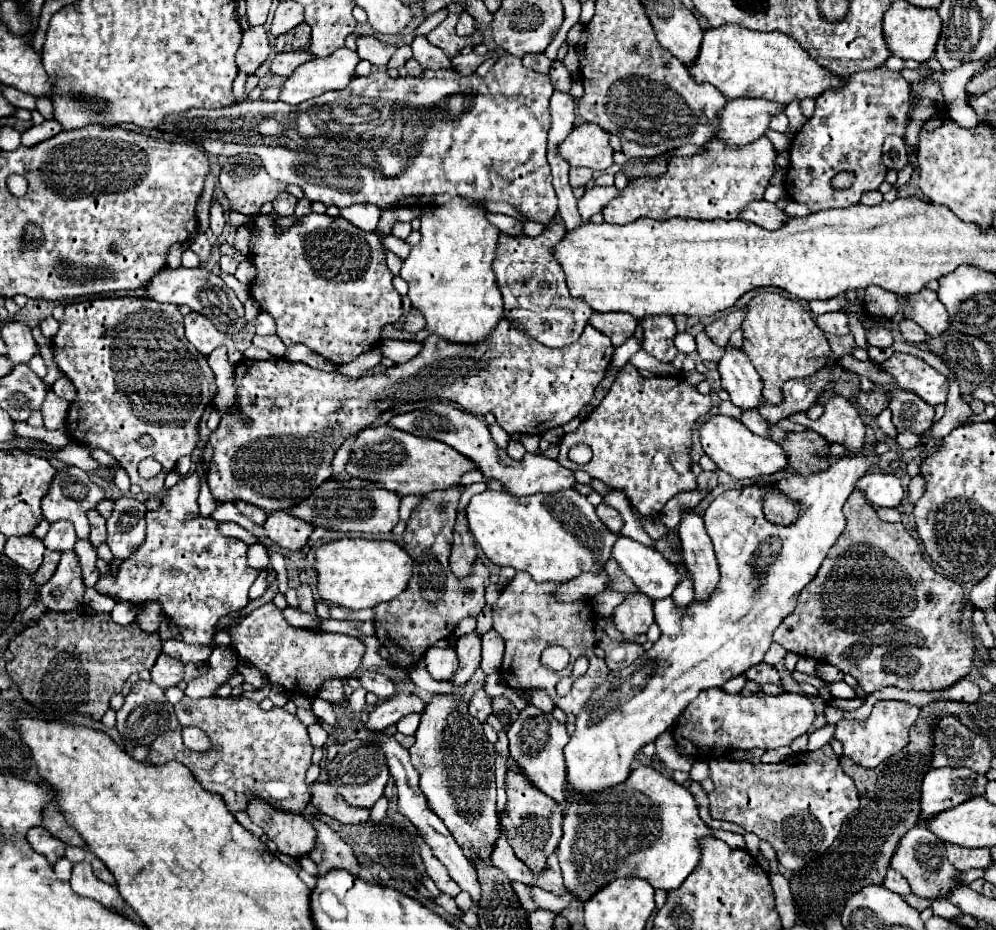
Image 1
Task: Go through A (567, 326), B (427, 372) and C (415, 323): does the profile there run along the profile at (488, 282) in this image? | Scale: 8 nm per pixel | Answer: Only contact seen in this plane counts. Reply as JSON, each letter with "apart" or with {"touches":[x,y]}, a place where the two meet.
{"A":{"touches":[495,276]},"B":{"touches":[468,342]},"C":{"touches":[421,314]}}

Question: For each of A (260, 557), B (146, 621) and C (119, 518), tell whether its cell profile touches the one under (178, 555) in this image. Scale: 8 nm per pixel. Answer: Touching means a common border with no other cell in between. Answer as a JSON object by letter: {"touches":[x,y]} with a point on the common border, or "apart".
{"A":{"touches":[247,562]},"B":{"touches":[159,606]},"C":{"touches":[143,539]}}

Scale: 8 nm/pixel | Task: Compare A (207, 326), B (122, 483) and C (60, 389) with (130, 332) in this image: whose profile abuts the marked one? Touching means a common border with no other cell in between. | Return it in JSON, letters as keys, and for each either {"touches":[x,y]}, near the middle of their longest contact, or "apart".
{"A":{"touches":[191,342]},"B":{"touches":[125,472]},"C":{"touches":[72,385]}}

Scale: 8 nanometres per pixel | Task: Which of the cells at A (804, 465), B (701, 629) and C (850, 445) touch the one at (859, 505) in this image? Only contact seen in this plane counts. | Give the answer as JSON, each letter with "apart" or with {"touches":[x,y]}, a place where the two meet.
{"A":"apart","B":{"touches":[819,567]},"C":"apart"}

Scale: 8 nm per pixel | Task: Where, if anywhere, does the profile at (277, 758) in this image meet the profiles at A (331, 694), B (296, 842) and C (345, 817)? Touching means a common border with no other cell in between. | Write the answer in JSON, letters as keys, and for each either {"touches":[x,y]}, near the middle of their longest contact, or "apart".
{"A":"apart","B":{"touches":[272,807]},"C":{"touches":[309,794]}}

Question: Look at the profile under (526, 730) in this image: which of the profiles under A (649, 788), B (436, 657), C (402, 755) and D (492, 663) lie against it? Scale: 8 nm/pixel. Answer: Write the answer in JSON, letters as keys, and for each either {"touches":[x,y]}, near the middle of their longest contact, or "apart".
{"A":{"touches":[564,795]},"B":"apart","C":"apart","D":"apart"}

